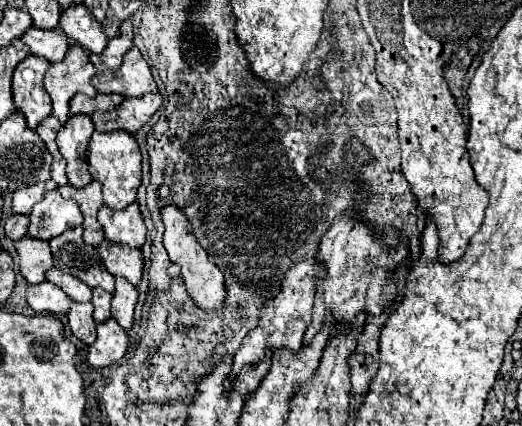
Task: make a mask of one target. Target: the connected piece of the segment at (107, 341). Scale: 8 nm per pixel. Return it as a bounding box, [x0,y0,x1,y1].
[88,318,128,368]

